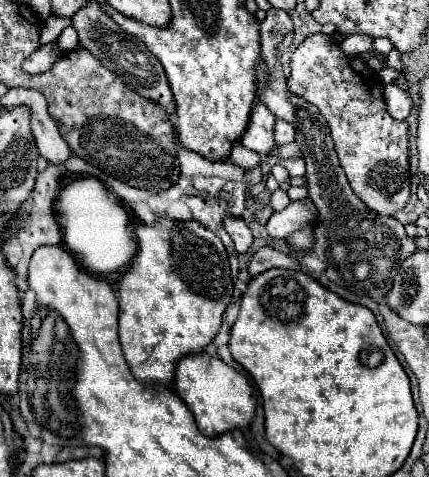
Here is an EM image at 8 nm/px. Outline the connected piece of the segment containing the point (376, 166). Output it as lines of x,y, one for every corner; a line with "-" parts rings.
325,34
305,38
291,56
287,88
319,108
329,124
349,186
379,216
395,216
409,200
407,122
393,120
383,104
383,82
361,56
345,56

